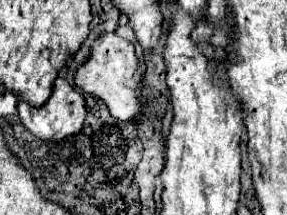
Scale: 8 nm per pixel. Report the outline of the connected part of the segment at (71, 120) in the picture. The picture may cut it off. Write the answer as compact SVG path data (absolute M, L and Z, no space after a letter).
M61 77L55 81L53 93L51 93L49 101L47 101L43 107L35 109L35 107L31 107L29 103L21 101L17 109L19 109L19 119L21 119L21 123L23 123L35 137L39 137L39 139L43 139L43 141L53 141L53 143L59 143L59 141L63 141L63 139L67 139L67 137L77 135L77 133L83 129L83 121L85 121L85 115L87 115L83 95L81 95L77 89L73 89L73 87L71 87L65 79L61 79Z

